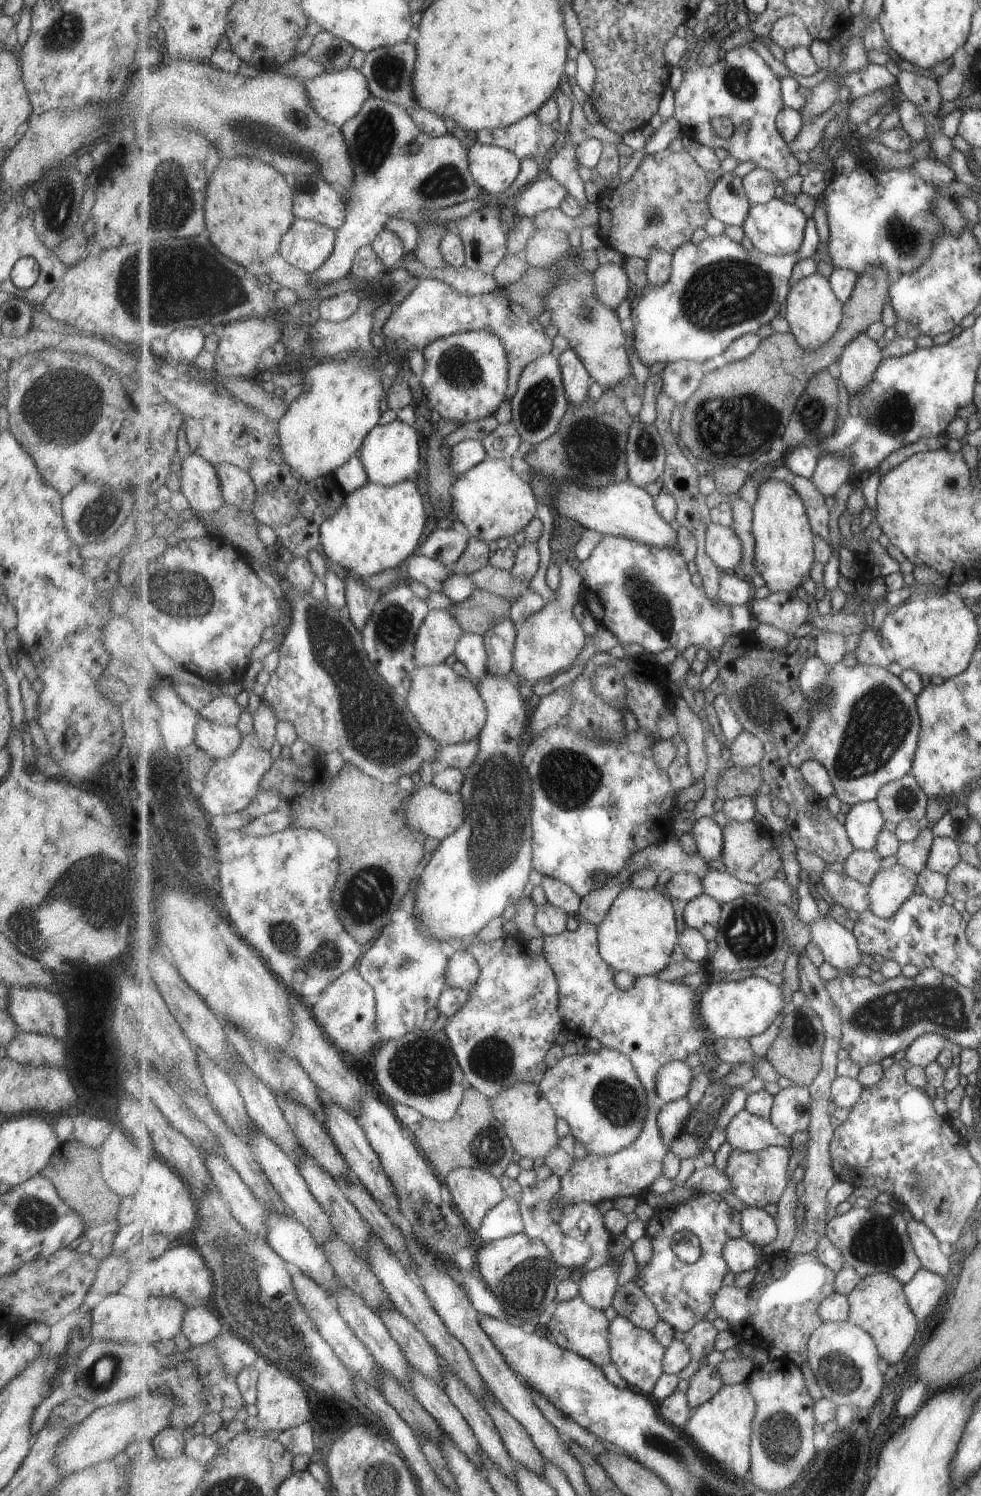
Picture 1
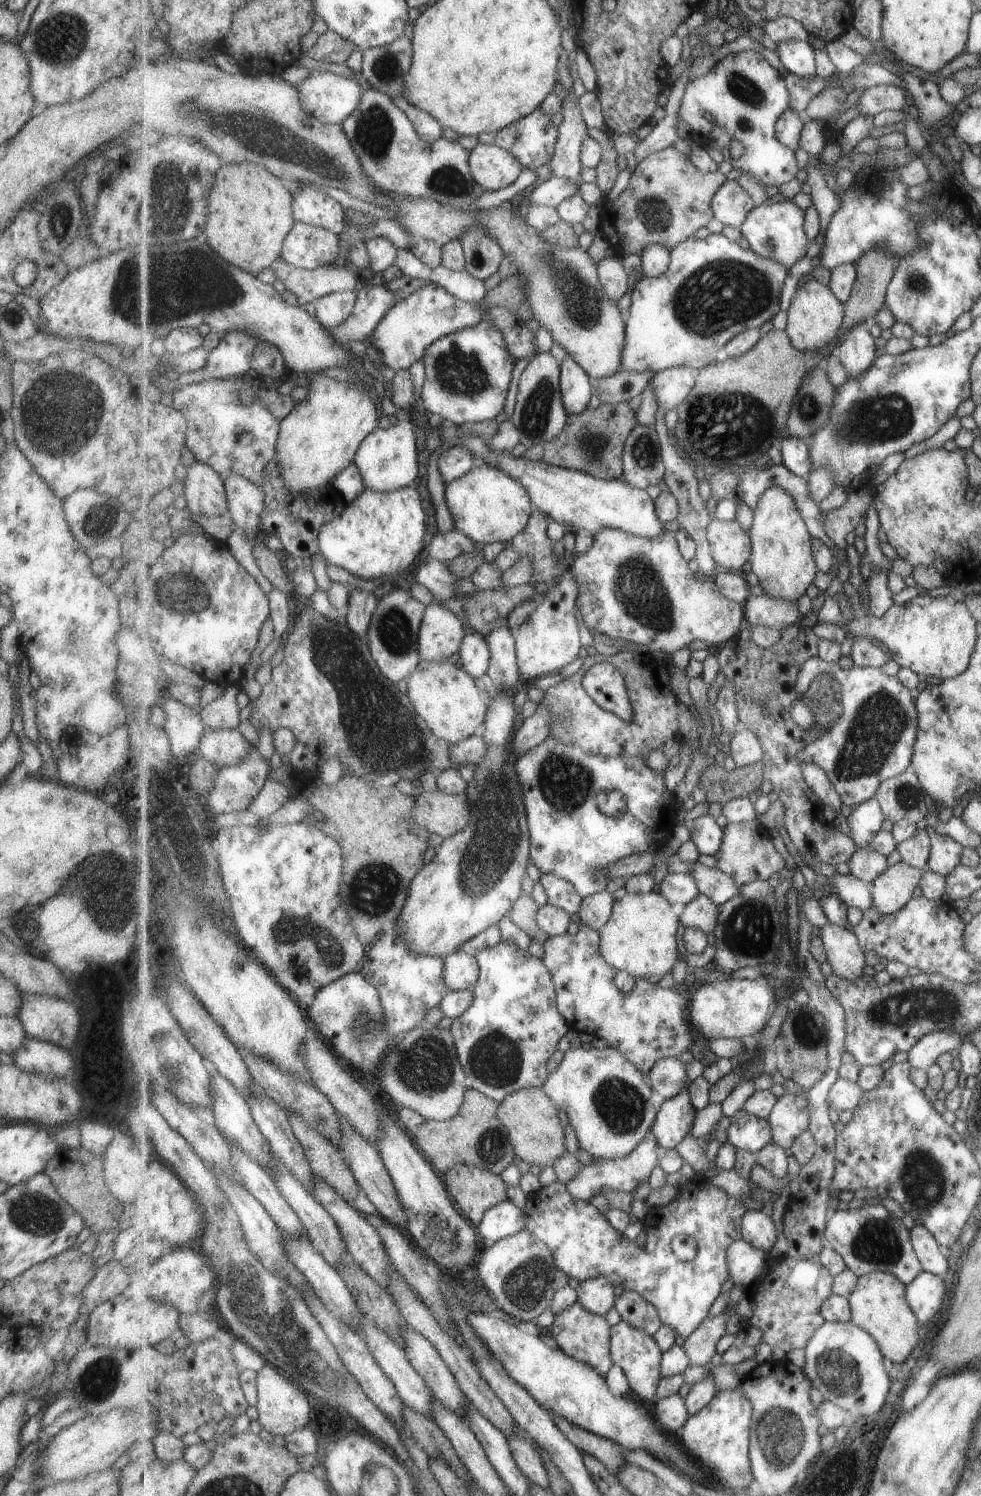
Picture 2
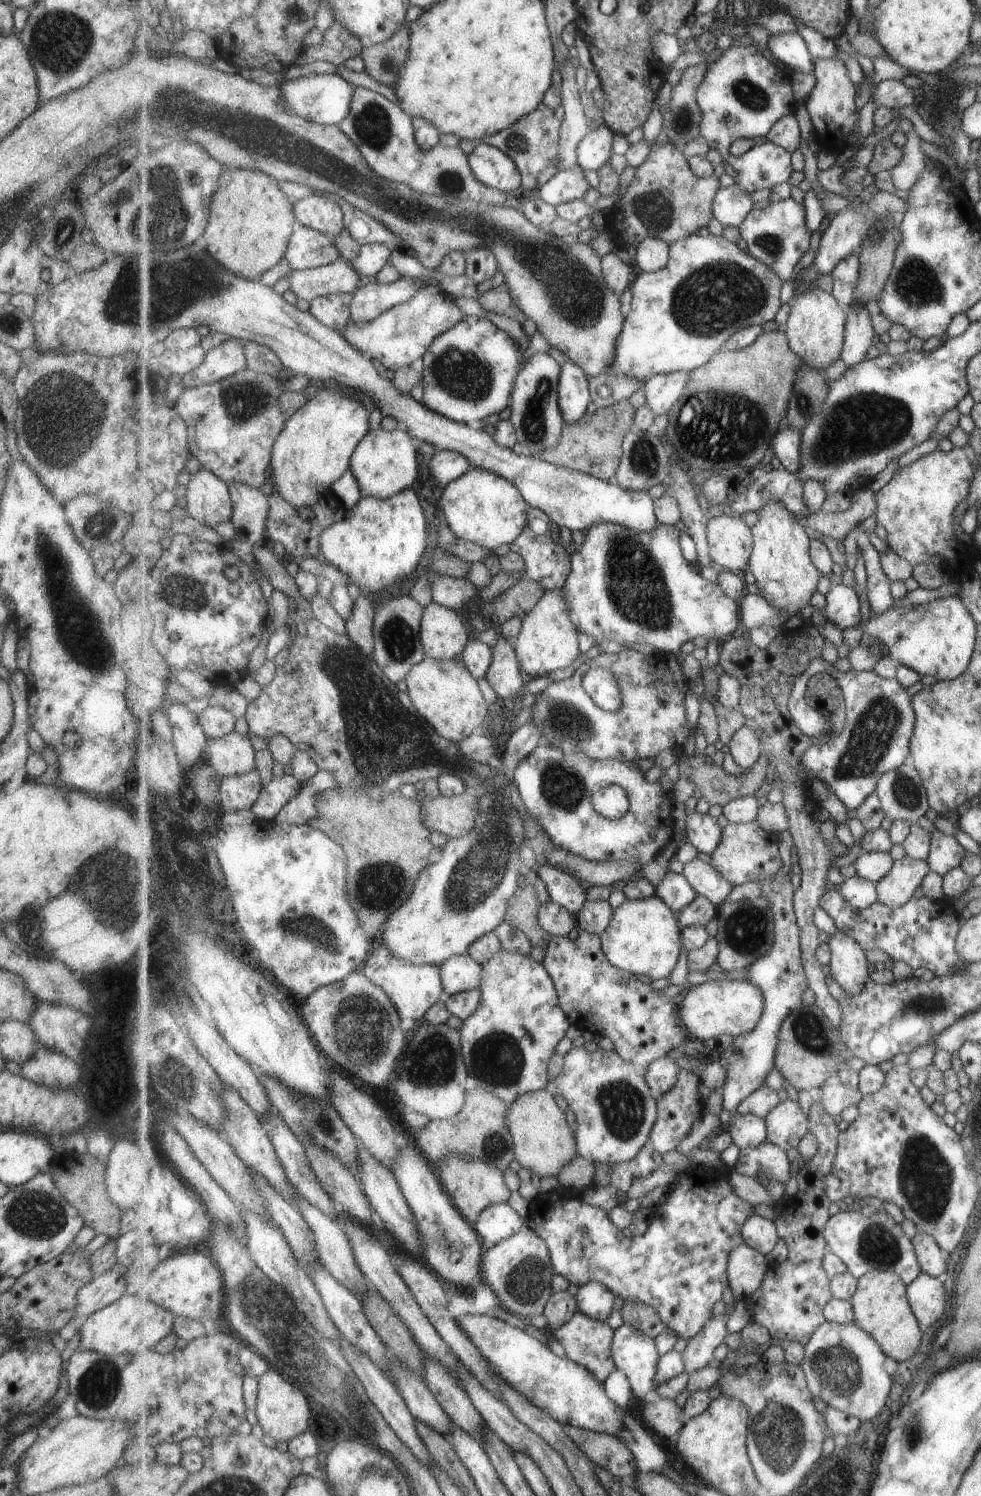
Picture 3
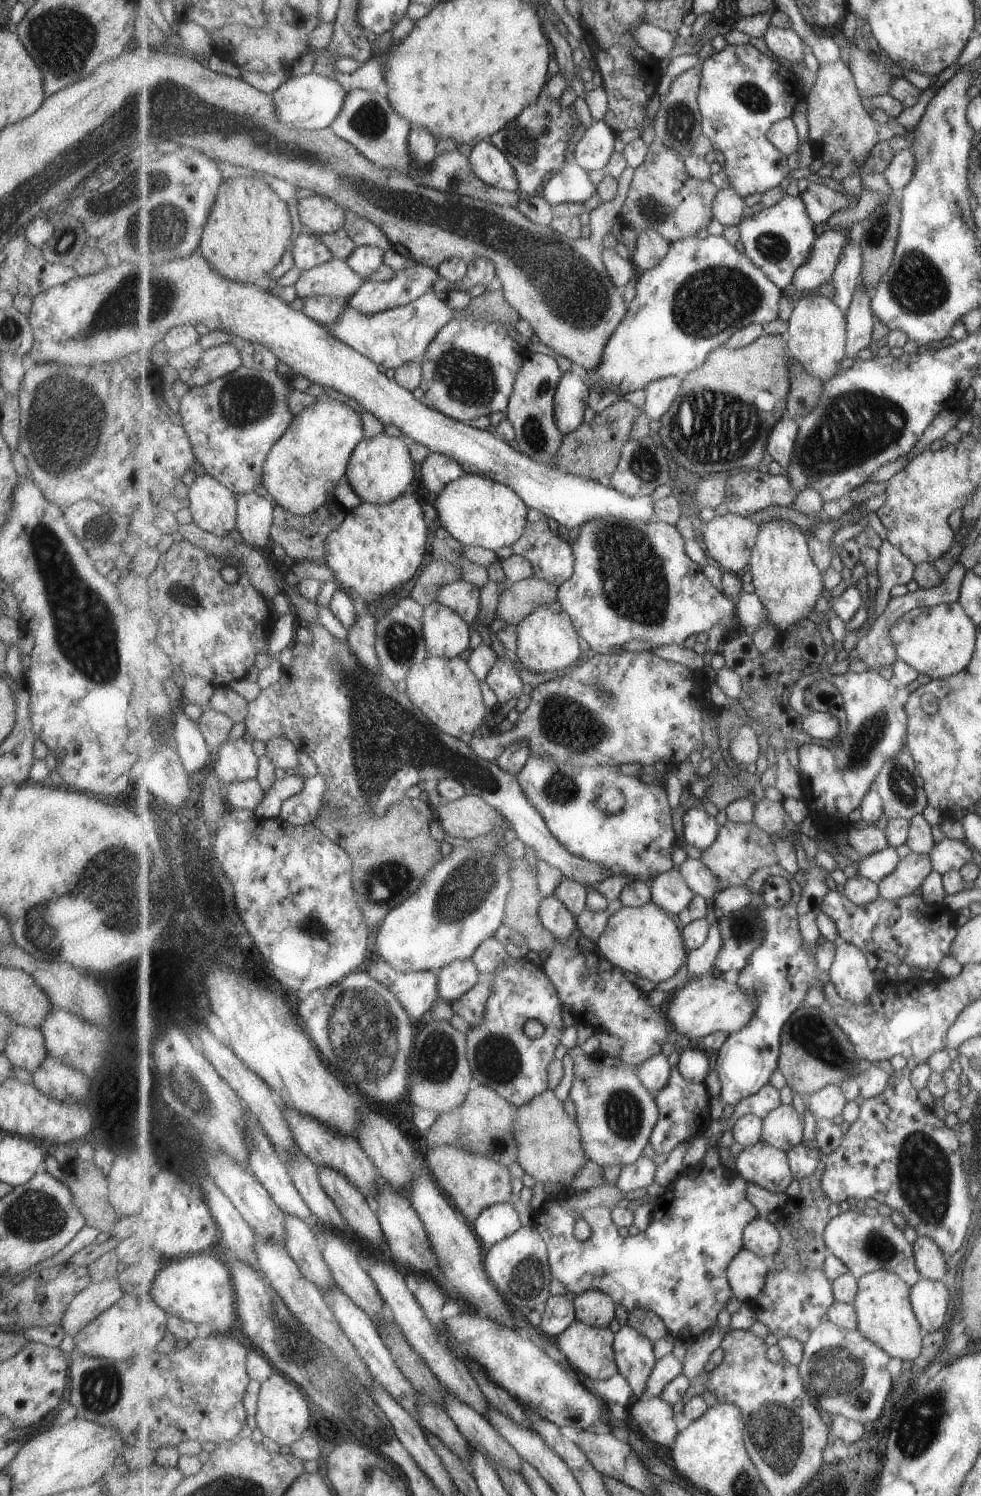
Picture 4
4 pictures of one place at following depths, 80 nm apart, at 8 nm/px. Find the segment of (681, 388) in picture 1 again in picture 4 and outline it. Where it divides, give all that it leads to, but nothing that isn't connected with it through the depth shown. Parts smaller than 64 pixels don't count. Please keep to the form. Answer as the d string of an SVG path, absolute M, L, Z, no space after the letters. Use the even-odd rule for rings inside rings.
M677 374L653 380L649 386L644 389L646 393L646 403L644 410L653 418L653 420L661 418L671 404L675 402L681 382L683 382L685 374Z

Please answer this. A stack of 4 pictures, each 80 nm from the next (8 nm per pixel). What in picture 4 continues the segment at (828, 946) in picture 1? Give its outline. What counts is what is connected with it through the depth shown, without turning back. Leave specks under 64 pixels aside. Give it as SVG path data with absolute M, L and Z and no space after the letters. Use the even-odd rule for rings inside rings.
M839 940L829 973L830 981L837 986L839 995L855 1004L865 1004L879 983L865 955L857 946Z

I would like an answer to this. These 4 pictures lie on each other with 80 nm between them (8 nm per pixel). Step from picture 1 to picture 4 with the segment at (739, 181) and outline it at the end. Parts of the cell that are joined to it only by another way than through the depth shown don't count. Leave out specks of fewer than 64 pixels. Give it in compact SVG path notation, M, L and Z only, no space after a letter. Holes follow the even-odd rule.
M728 187L720 190L714 201L714 218L723 226L740 226L743 216L747 216L748 207L745 206L744 197L735 190Z

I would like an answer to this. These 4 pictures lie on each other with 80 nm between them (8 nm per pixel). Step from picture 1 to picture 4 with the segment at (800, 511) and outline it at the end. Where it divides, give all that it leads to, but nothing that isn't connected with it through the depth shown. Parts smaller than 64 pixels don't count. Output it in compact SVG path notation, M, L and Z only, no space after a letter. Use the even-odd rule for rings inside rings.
M771 520L771 522L762 523L759 528L757 544L755 544L748 569L752 574L755 593L763 600L763 604L769 612L769 620L766 620L766 625L771 624L775 630L779 630L779 633L789 630L793 626L799 626L803 618L807 619L807 616L815 610L815 606L823 594L824 574L815 564L814 558L811 557L810 539L808 532L803 531L793 522L785 522L785 520Z

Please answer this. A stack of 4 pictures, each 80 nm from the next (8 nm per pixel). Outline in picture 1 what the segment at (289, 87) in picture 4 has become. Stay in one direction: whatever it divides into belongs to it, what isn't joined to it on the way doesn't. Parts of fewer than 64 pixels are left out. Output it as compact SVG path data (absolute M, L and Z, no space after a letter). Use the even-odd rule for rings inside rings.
M351 67L335 72L325 72L304 83L314 109L327 123L335 123L340 127L361 111L367 98L372 95L368 78L363 74L363 71Z

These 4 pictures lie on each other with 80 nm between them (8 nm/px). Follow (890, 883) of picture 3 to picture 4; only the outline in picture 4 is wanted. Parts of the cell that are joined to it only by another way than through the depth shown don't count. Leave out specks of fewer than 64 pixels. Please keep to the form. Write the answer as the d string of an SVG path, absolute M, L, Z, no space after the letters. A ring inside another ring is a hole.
M911 852L899 862L892 874L878 884L880 897L895 902L913 895L915 890L923 887L931 872L934 872L931 858Z

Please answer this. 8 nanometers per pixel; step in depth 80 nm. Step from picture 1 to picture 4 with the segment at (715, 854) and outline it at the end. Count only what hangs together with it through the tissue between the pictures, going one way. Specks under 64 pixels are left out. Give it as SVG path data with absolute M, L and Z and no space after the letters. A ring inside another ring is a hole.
M692 808L684 816L685 842L702 852L711 848L720 834L717 818L709 816L705 810Z

